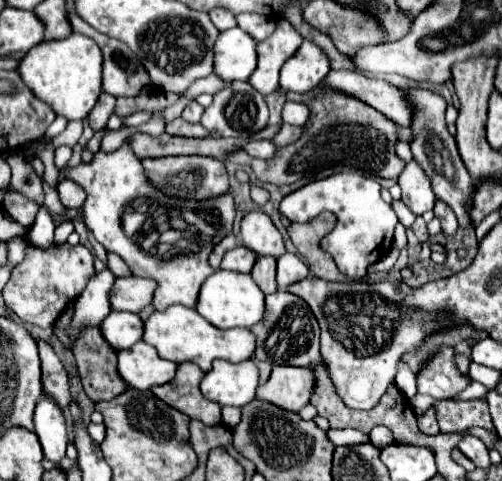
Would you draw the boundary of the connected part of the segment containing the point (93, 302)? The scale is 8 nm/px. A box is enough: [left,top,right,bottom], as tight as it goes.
[55,268,115,348]

